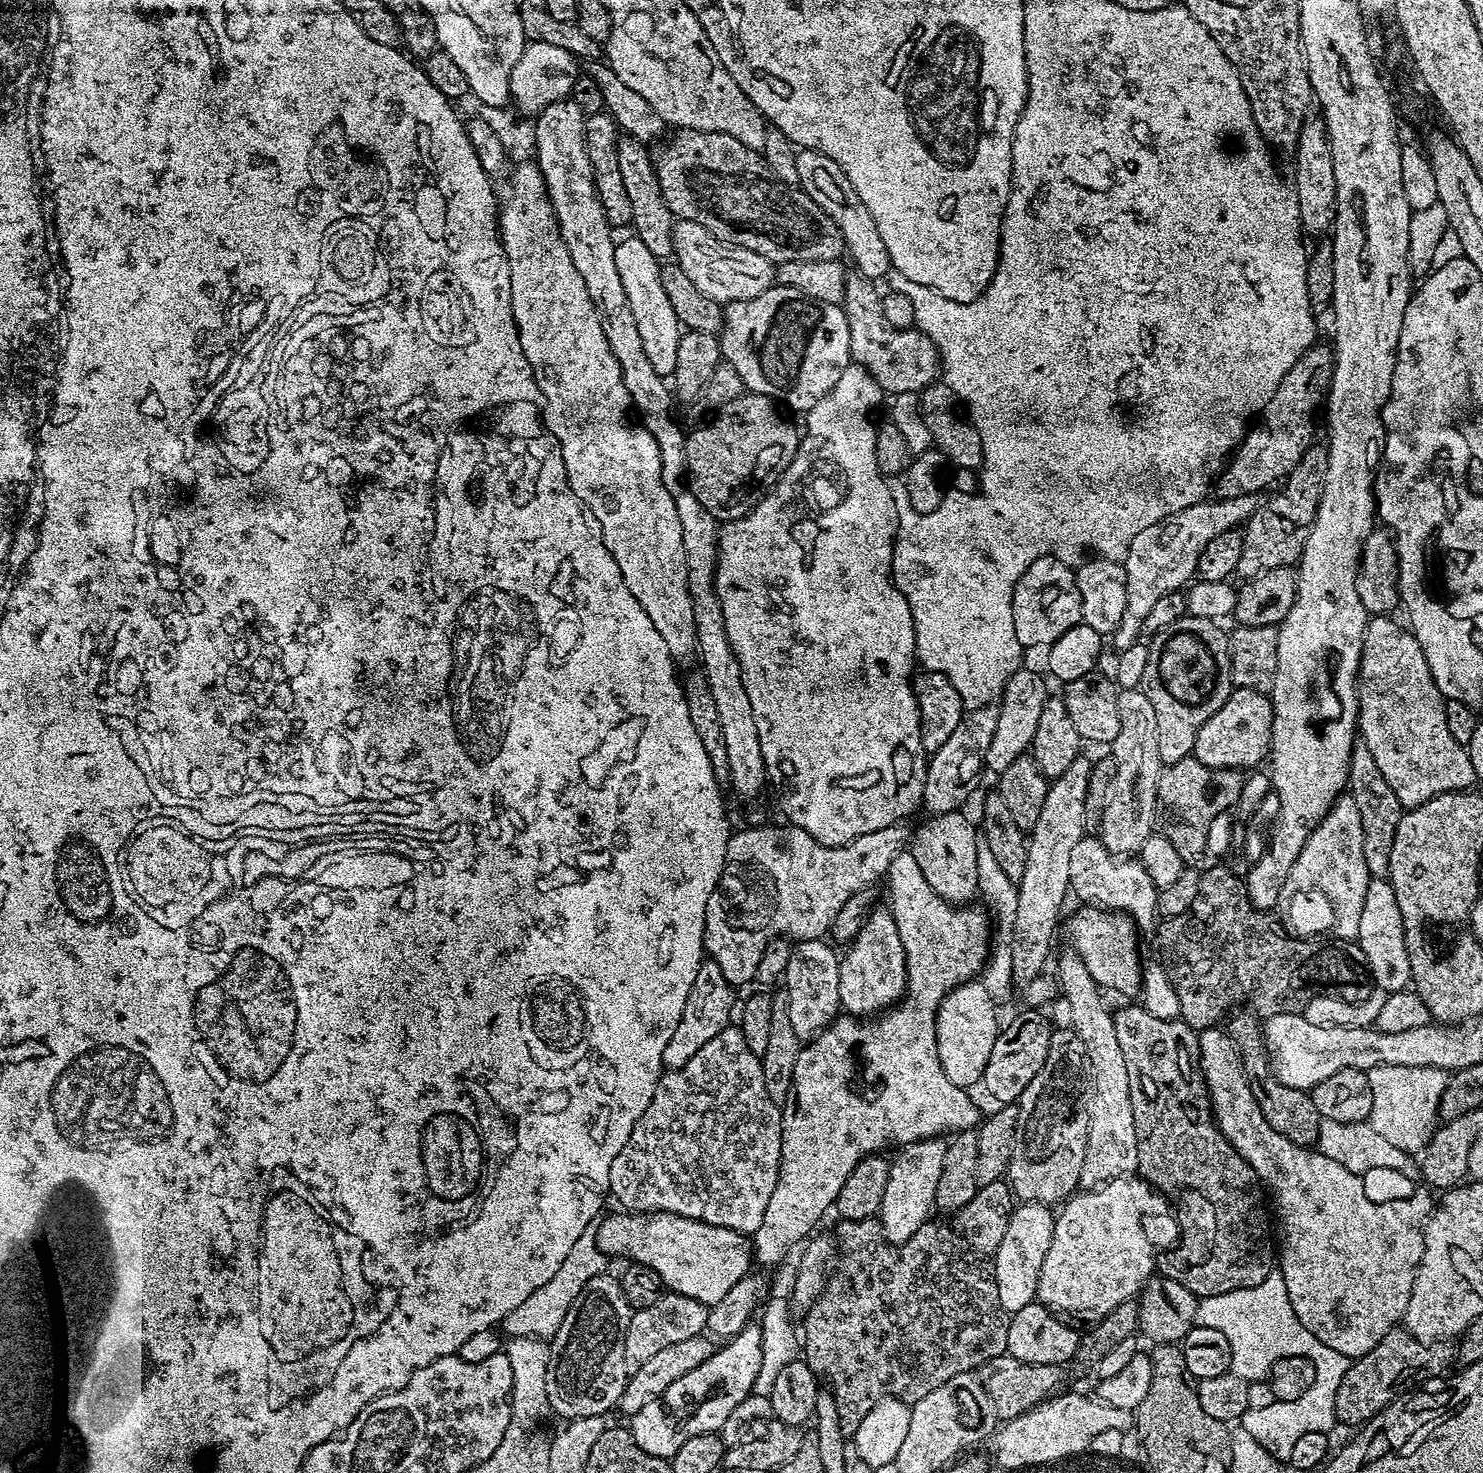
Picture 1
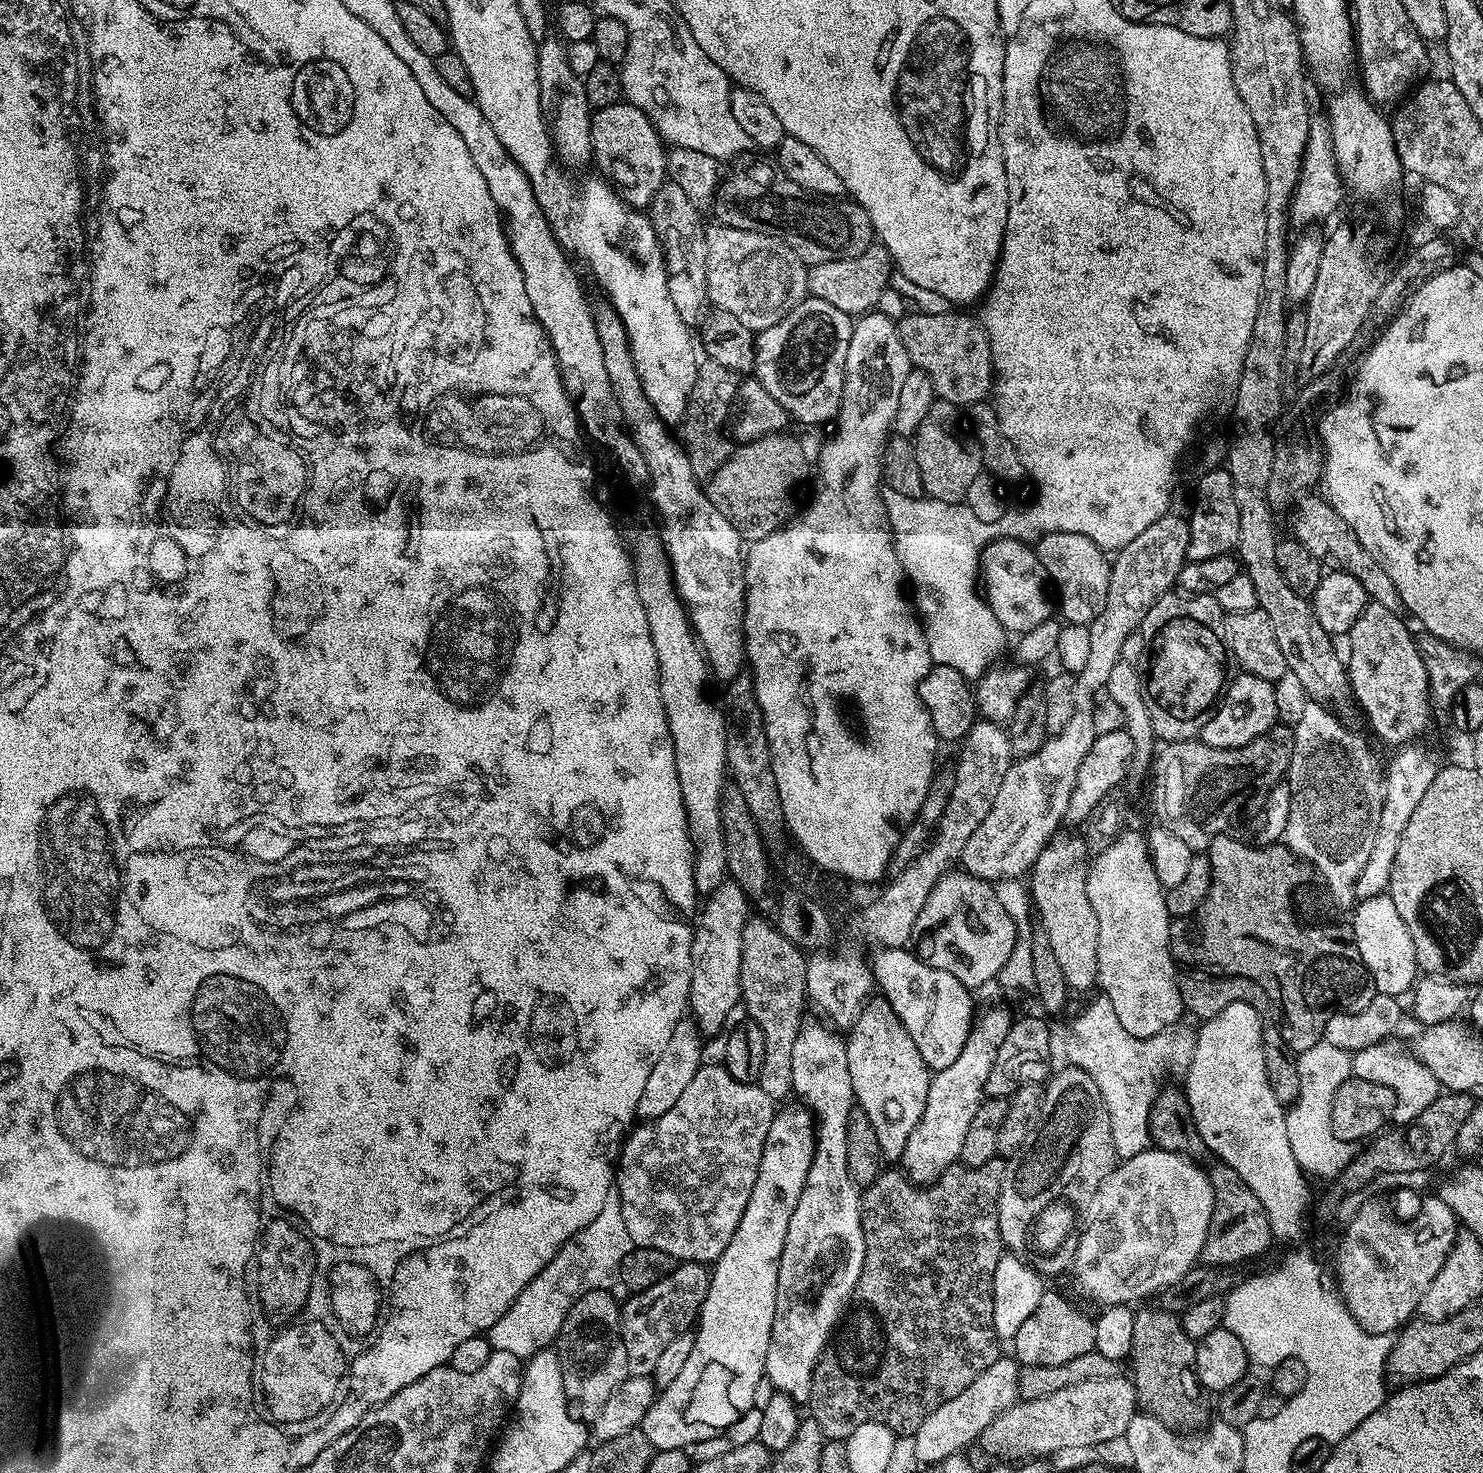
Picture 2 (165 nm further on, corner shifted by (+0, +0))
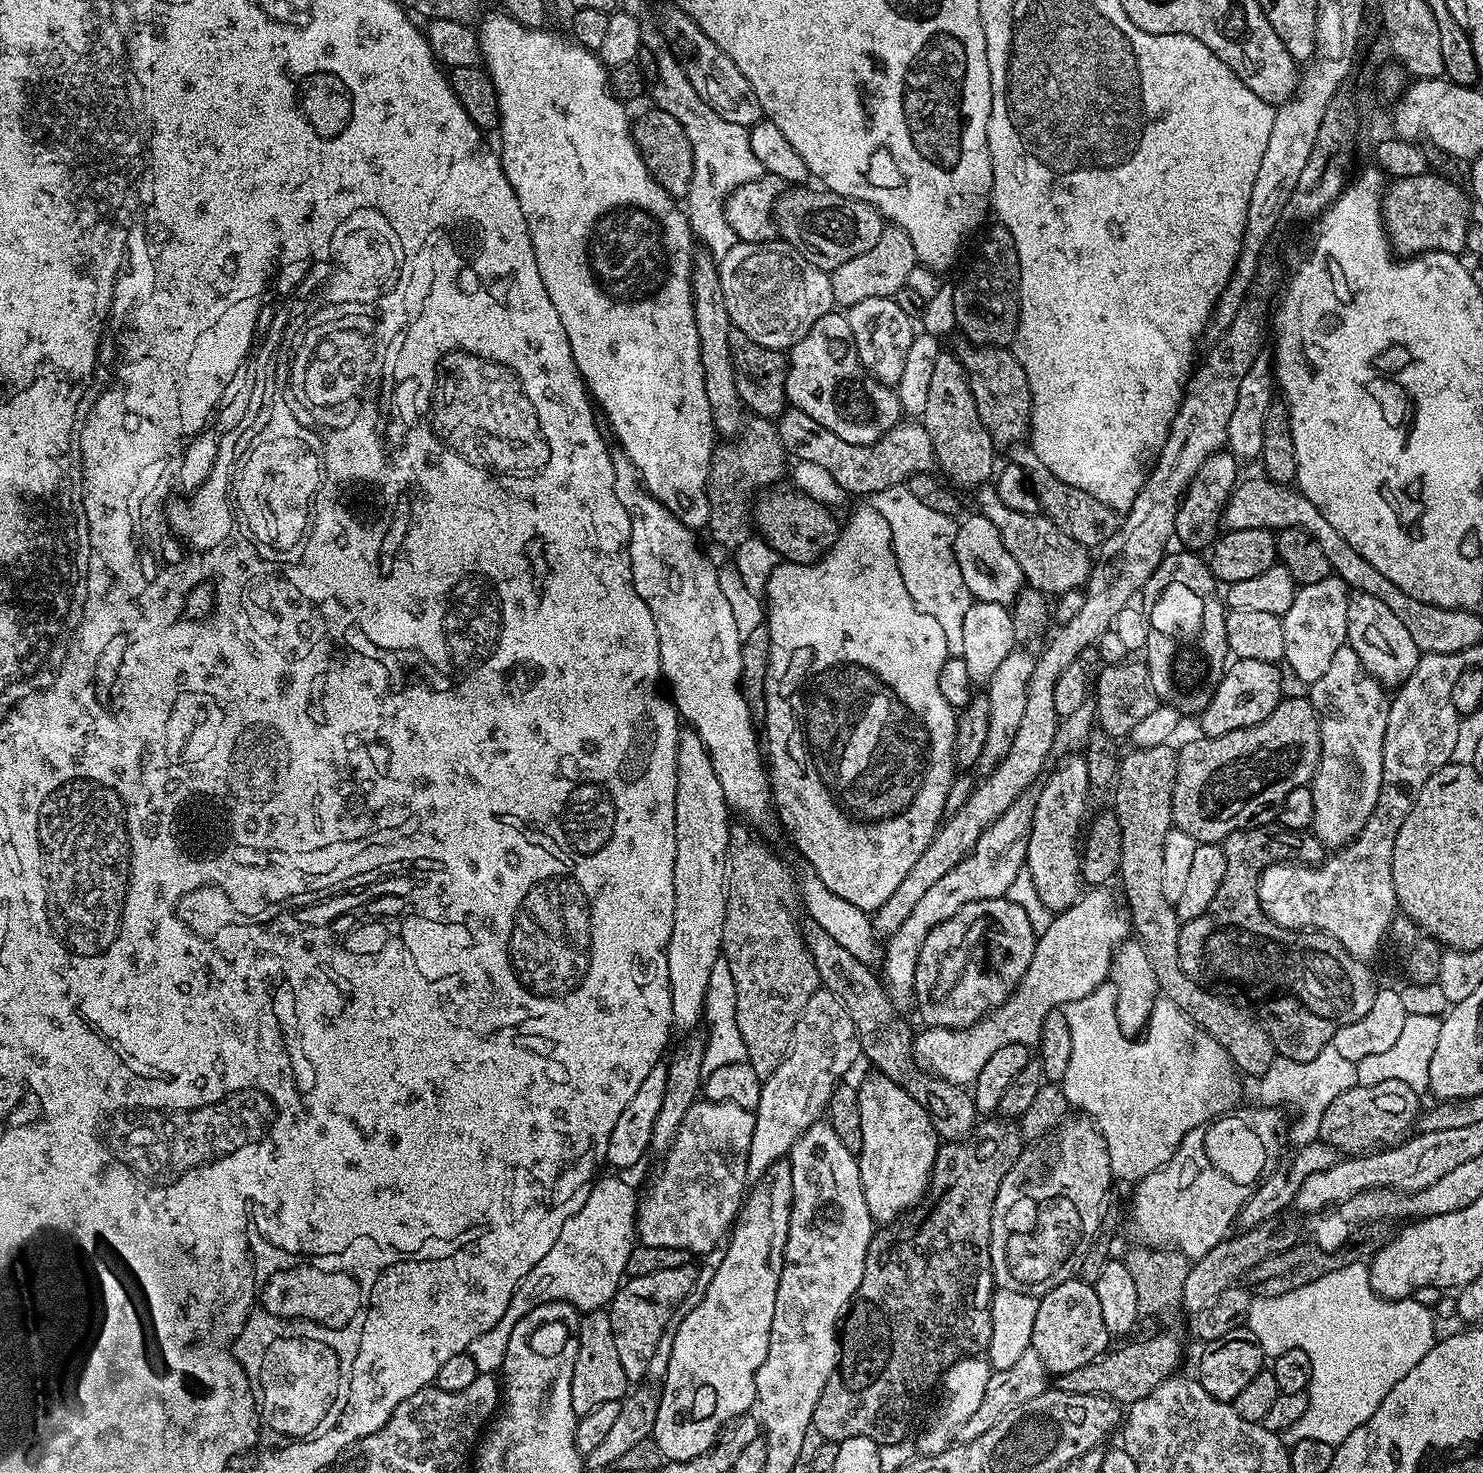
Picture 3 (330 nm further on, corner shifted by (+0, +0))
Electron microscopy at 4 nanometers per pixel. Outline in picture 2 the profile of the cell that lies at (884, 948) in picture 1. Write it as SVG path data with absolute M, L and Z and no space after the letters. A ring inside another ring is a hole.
M873 995L847 1029L846 1066L850 1066L856 1104L874 1122L881 1157L885 1161L899 1161L906 1138L910 1138L914 1126L918 1126L918 1118L922 1118L932 1076L922 1054L918 1054L918 1046L914 1046L914 1038L910 1038L906 1026L883 995Z

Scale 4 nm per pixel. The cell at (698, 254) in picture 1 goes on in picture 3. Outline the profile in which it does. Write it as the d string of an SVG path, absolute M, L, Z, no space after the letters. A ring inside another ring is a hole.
M779 239L768 240L765 244L745 244L738 242L734 245L725 256L719 257L718 271L720 281L722 282L722 298L726 298L726 314L730 314L730 322L734 328L742 330L742 334L746 334L746 338L750 338L754 342L758 342L758 346L770 348L773 350L788 350L792 345L797 344L805 334L810 330L810 326L814 326L814 322L818 322L818 318L822 318L827 312L833 311L834 301L832 299L832 291L830 290L830 275L825 269L814 266L807 260L802 253L797 252L790 244L785 244Z

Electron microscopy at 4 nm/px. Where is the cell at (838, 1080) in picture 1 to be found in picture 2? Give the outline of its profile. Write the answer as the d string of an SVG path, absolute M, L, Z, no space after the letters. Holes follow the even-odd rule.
M799 1107L784 1108L781 1112L779 1109L770 1122L770 1134L766 1134L758 1178L754 1182L754 1190L750 1190L750 1202L746 1202L742 1222L738 1222L738 1230L734 1230L734 1238L730 1238L730 1246L726 1246L726 1250L722 1250L720 1257L711 1265L706 1298L694 1325L696 1341L693 1350L679 1371L678 1378L657 1395L644 1419L642 1427L653 1449L695 1446L707 1436L723 1432L753 1407L754 1390L758 1382L765 1379L764 1363L766 1350L770 1346L770 1330L774 1326L782 1246L786 1246L786 1230L790 1230L794 1206L798 1206L802 1186L806 1186L806 1174L810 1174L810 1162L814 1158L816 1145L814 1117L807 1107Z

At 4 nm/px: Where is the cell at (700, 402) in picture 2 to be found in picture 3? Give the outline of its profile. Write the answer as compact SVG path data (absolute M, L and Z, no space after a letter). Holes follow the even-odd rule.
M749 415L745 419L744 427L740 429L739 436L720 443L712 449L712 461L708 471L706 532L712 535L714 543L734 550L750 539L754 528L754 497L761 490L779 485L783 476L785 479L790 468L790 457L784 449L775 423L766 416Z

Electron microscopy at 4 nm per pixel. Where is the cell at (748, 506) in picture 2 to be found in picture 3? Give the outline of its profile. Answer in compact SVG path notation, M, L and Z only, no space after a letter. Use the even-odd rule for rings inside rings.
M773 487L755 501L755 531L774 549L777 557L794 564L815 564L840 539L841 521L832 517L831 507L819 504L795 487L784 487Z

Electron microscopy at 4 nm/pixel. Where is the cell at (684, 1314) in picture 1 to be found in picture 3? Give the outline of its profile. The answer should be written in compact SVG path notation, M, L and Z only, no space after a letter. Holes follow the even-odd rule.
M690 1263L686 1266L678 1266L674 1270L658 1270L658 1274L633 1276L621 1283L607 1313L610 1326L614 1329L614 1347L618 1350L622 1370L626 1370L626 1378L629 1382L636 1382L648 1376L650 1358L654 1356L658 1340L667 1330L671 1315L692 1291L697 1269L695 1263Z

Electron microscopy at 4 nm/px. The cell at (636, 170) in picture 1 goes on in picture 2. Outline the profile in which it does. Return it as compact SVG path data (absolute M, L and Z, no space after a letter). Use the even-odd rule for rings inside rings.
M666 182L648 203L646 215L650 218L650 222L654 226L654 234L664 251L666 274L668 275L666 286L670 286L670 298L674 301L674 310L678 310L678 314L687 328L699 329L700 325L704 323L706 309L710 304L706 286L706 234L704 233L706 220L700 217L703 216L701 209L696 208L694 202L690 202L690 198L686 198L682 186Z

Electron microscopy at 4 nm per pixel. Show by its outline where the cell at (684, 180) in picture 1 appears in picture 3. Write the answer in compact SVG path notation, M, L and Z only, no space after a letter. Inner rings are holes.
M808 186L789 187L776 200L774 219L783 243L792 245L811 264L825 270L837 268L842 266L842 262L850 262L850 258L858 258L858 254L866 254L878 243L878 238L882 238L882 230L886 226L886 221L872 204L849 196L839 196L827 190L811 192L810 189L811 187Z

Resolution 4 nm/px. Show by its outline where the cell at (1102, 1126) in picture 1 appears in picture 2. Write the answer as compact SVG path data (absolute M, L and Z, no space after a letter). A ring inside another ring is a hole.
M1057 834L1032 863L1030 869L1030 899L1034 905L1038 923L1050 937L1050 947L1066 978L1069 989L1088 988L1097 983L1098 970L1098 918L1094 918L1094 906L1086 898L1086 878L1090 854L1084 845L1083 835Z

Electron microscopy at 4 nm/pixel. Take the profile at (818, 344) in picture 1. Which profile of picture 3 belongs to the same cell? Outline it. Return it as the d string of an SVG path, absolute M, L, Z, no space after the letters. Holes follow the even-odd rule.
M833 310L827 312L822 318L818 318L818 322L814 322L814 326L810 326L810 330L799 340L797 344L792 345L786 356L786 371L784 374L784 385L788 394L788 404L791 407L802 410L806 414L810 414L810 418L814 418L814 422L818 422L821 426L826 426L826 430L831 430L833 434L838 434L838 438L843 438L845 442L854 442L855 444L873 444L883 438L888 431L896 424L901 423L902 413L900 411L900 403L896 397L895 387L878 382L872 376L872 373L865 368L860 360L860 355L856 349L854 342L854 330L850 330L850 322L847 315L843 311Z

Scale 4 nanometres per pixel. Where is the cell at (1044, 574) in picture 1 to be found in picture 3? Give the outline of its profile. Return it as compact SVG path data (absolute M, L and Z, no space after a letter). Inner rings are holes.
M979 514L966 516L957 523L956 537L952 547L962 580L975 601L994 602L1009 607L1026 582L1021 567L1003 546L998 538L998 530L994 530L994 522L990 522L990 518Z

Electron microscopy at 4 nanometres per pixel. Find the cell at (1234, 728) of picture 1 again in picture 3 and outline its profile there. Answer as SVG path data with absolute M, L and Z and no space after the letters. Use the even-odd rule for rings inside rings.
M1254 658L1233 659L1224 669L1224 677L1214 690L1210 702L1199 713L1200 732L1205 736L1230 734L1230 730L1242 730L1254 726L1266 718L1280 705L1281 669L1270 662L1254 662Z

